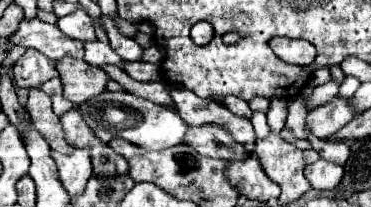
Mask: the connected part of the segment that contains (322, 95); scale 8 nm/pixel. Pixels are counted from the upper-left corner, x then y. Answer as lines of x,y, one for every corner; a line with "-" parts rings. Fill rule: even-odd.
329,81
329,83
323,83
323,85
315,87
315,91
311,95
311,105
317,107
319,103
327,103
327,99
331,99
331,95
337,95
337,91
339,91
337,81

